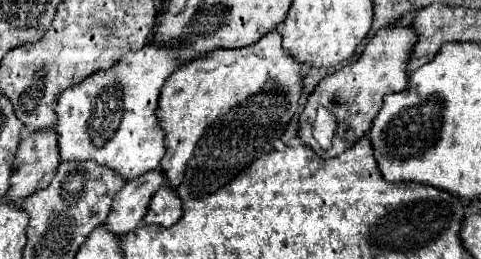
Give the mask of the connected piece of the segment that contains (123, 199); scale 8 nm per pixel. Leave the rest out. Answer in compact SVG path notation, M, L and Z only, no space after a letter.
M158 169L128 181L114 197L114 205L110 217L106 217L104 221L104 227L118 237L124 237L132 229L136 229L148 211L148 203L152 195L162 185L166 185L166 179Z

